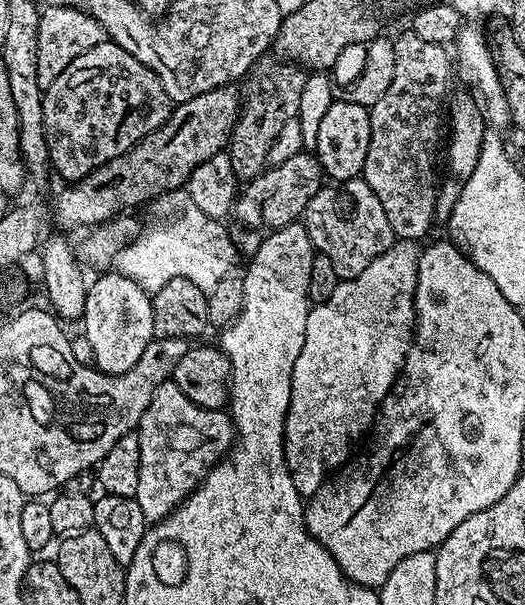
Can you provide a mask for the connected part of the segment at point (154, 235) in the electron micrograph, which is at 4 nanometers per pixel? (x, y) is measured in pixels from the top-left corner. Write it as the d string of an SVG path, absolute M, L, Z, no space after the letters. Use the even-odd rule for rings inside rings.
M185 205L185 210L173 222L165 226L152 226L148 231L137 233L114 259L115 269L134 280L141 288L155 292L162 284L170 284L175 278L185 278L198 284L206 292L214 289L223 277L233 273L238 257L237 243L233 235L224 231L225 223L207 218L194 205Z

